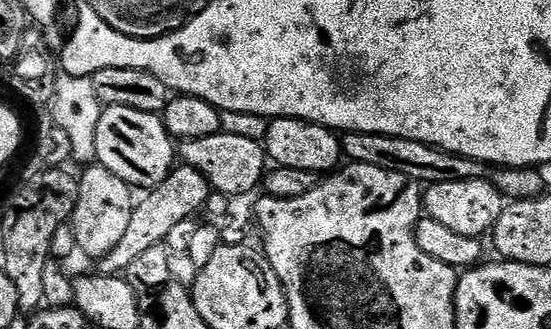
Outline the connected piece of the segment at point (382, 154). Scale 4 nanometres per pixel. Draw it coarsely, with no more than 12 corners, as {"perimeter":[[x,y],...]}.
{"perimeter":[[348,131],[347,163],[405,173],[415,183],[469,181],[477,159],[412,139]]}

